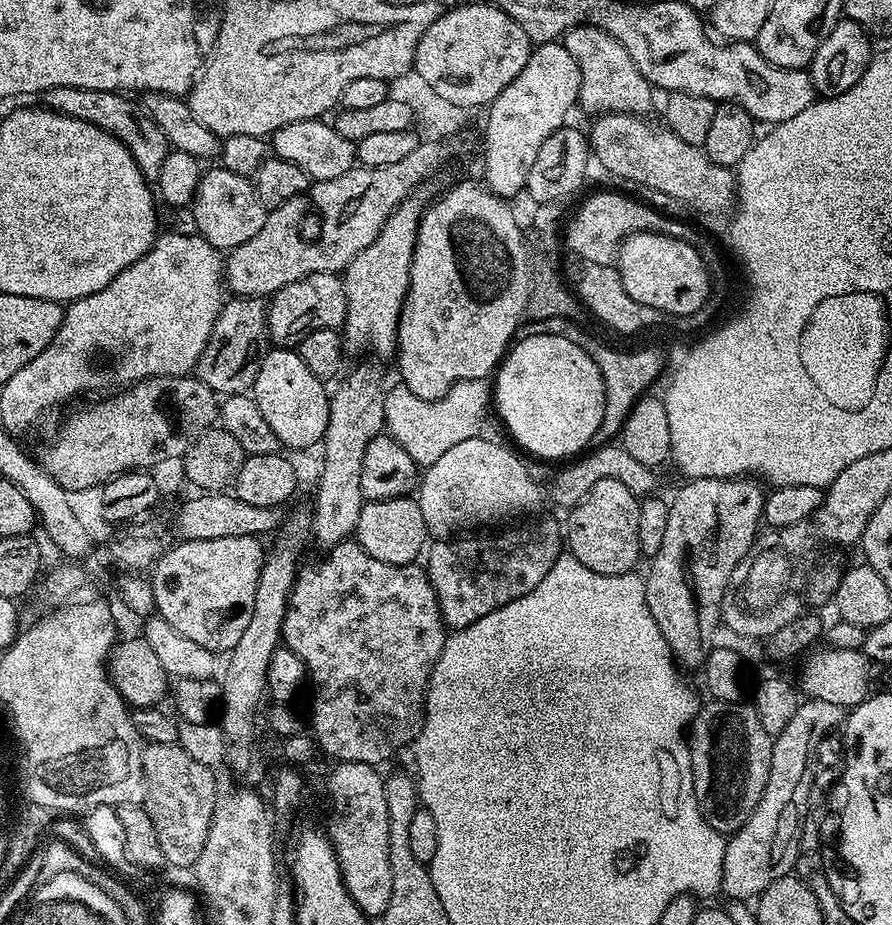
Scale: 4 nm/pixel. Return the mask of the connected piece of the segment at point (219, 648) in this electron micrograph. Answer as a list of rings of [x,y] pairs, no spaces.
[[[255,536],[176,542],[169,552],[167,549],[161,555],[150,572],[155,611],[159,619],[170,622],[170,626],[178,630],[182,638],[190,638],[190,642],[198,642],[198,646],[204,646],[211,652],[227,654],[238,638],[242,638],[242,630],[246,630],[250,614],[254,614],[254,594],[266,555],[266,548],[260,544],[263,543]]]

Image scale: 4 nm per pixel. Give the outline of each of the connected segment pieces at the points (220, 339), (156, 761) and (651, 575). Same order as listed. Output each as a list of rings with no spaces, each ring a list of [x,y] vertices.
[[[237,296],[225,299],[214,328],[194,369],[197,380],[210,390],[225,396],[251,393],[268,339],[268,304],[258,296]]]
[[[145,743],[144,809],[154,822],[158,846],[162,846],[165,865],[191,869],[198,862],[214,818],[217,773],[196,762],[178,743],[164,745]]]
[[[670,504],[669,521],[666,522],[665,537],[662,538],[662,547],[658,554],[649,561],[650,570],[644,578],[644,597],[650,614],[653,615],[658,628],[672,650],[676,662],[684,669],[701,669],[709,650],[700,648],[700,632],[696,632],[696,622],[700,622],[700,596],[690,596],[688,588],[684,588],[684,546],[688,542],[688,524],[684,516],[676,516],[676,508]]]

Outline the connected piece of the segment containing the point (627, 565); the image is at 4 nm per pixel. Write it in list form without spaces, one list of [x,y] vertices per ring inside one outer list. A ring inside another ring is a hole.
[[[606,478],[586,494],[586,498],[571,509],[566,524],[566,548],[582,566],[594,570],[594,574],[617,576],[633,571],[642,560],[638,542],[638,518],[640,500],[622,482]]]

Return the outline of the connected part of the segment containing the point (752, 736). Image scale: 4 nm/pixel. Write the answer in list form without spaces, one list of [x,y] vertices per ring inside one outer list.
[[[712,700],[692,717],[692,785],[696,791],[696,805],[714,830],[725,834],[737,832],[746,818],[750,818],[754,806],[758,806],[770,774],[773,739],[762,730],[756,709],[748,702],[727,704]]]

